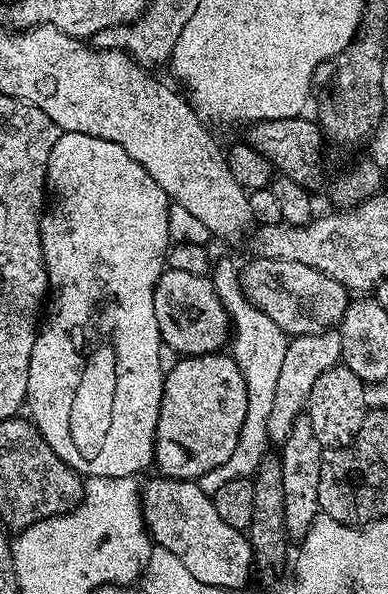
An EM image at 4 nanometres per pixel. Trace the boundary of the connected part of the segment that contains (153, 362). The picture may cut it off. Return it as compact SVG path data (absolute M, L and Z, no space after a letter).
M62 132L58 137L56 146L52 146L52 154L48 158L48 170L46 171L46 187L52 199L49 201L48 207L45 209L42 218L42 249L44 250L44 262L46 263L46 282L48 285L48 307L44 312L44 319L41 321L38 329L38 337L32 346L32 358L28 362L28 390L26 391L25 407L30 408L28 413L29 419L38 428L43 441L55 451L70 469L81 474L83 477L91 476L107 476L108 478L124 478L125 476L137 477L138 472L142 472L146 467L154 464L154 439L156 438L156 422L160 418L160 398L162 397L162 378L164 375L164 364L162 368L162 352L164 353L164 345L162 335L158 329L156 322L156 314L154 313L154 291L156 290L156 282L162 276L164 269L167 267L166 254L172 247L172 241L168 234L168 218L170 217L170 209L172 201L166 197L164 190L160 190L160 186L156 186L156 182L152 182L152 178L144 170L144 166L140 166L140 162L136 162L136 158L132 158L122 149L116 142L108 142L104 138L92 138L92 134L80 134L79 132Z

